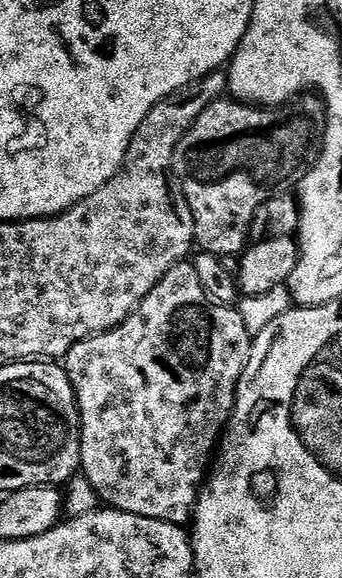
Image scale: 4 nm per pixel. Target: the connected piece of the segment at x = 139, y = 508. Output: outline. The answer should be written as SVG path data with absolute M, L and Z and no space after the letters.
M189 260L180 261L162 276L160 283L156 283L156 287L152 287L152 291L148 291L148 295L143 301L138 302L138 306L130 312L128 319L124 319L116 328L109 329L107 333L98 333L86 341L76 343L67 351L64 368L74 388L74 397L78 401L80 440L82 442L80 473L93 487L99 502L105 503L109 508L119 509L132 515L140 515L144 519L160 519L164 523L183 527L191 524L194 507L198 503L200 486L208 476L212 458L220 444L226 423L234 414L236 386L246 366L252 344L252 334L247 327L244 327L244 319L241 318L238 311L232 312L230 317L230 345L226 341L221 341L214 334L214 325L210 322L210 317L216 316L218 311L220 311L219 306L211 302L204 288L201 287L194 264Z

